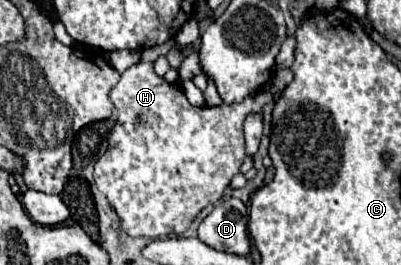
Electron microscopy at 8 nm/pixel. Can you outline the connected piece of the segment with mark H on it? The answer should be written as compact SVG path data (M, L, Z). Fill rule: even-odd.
M138 62L122 72L120 82L110 90L110 100L114 104L116 122L108 136L108 150L94 164L96 186L116 210L120 228L126 230L126 234L166 238L172 234L184 234L210 200L216 204L222 198L232 176L240 172L246 156L242 130L244 118L250 112L260 112L262 106L272 100L272 94L260 92L254 94L254 98L246 98L246 102L230 106L222 104L214 108L196 108L186 100L176 82L166 82L164 76L154 72L152 62Z

